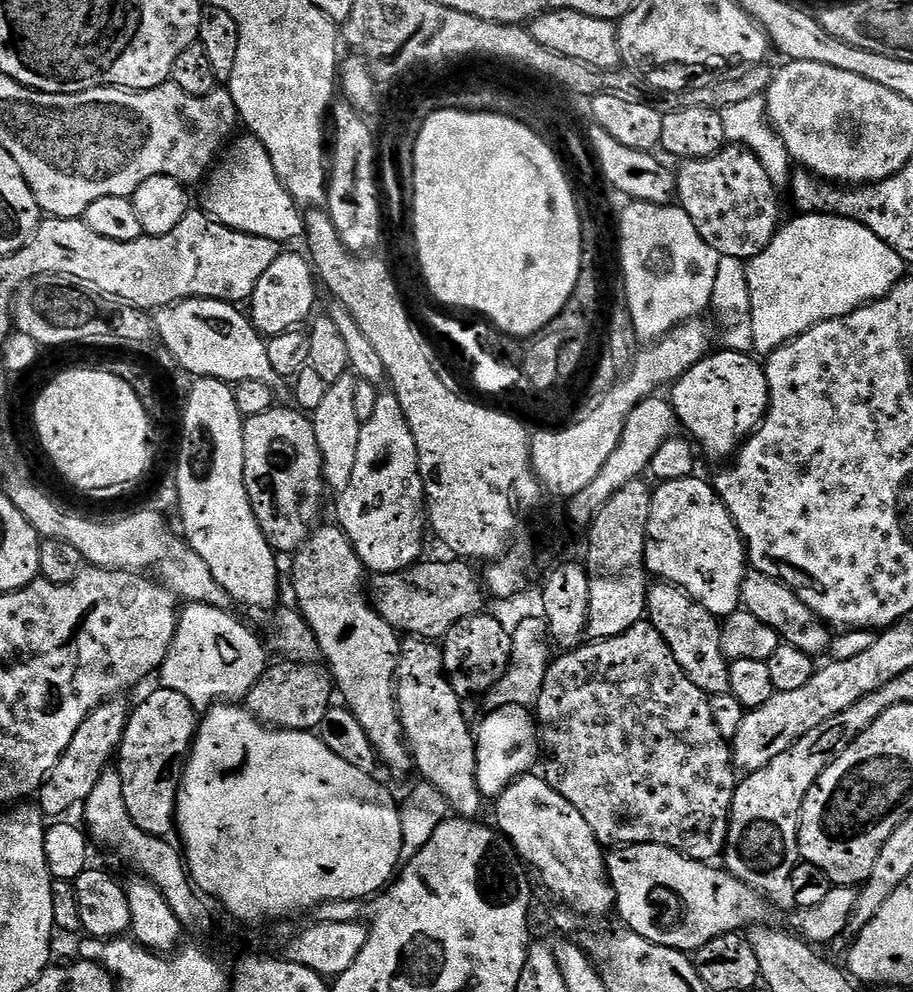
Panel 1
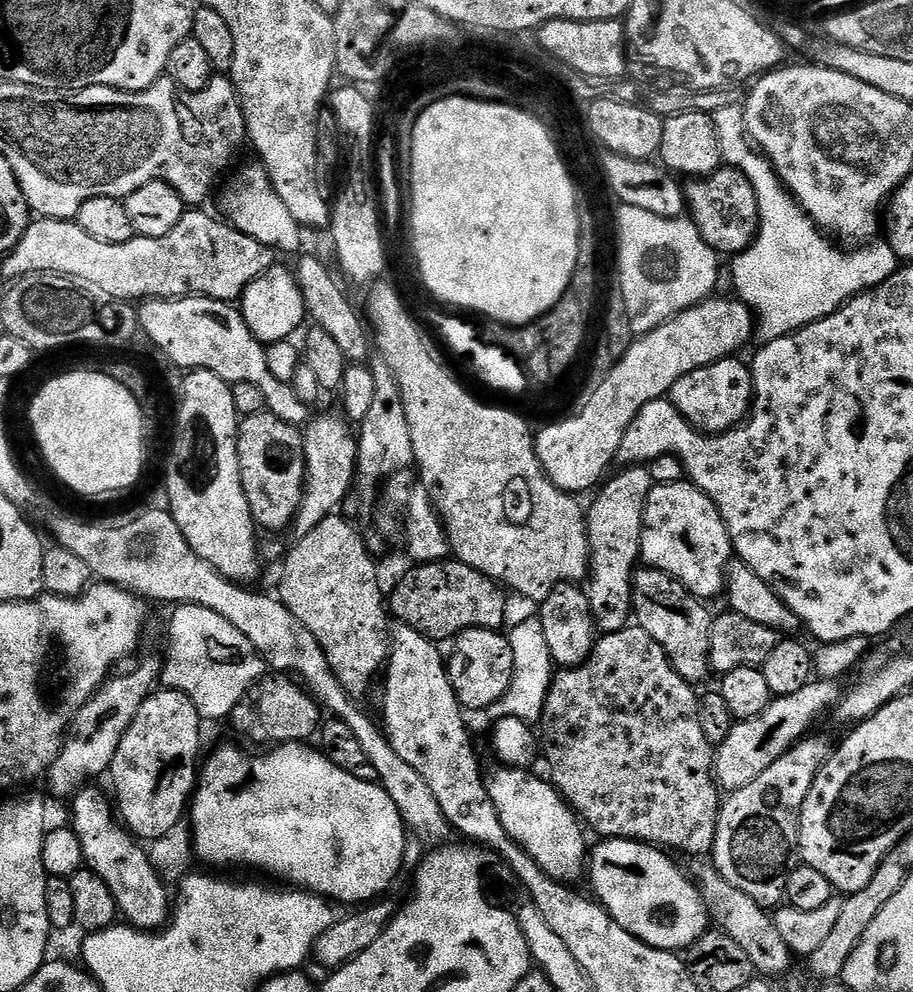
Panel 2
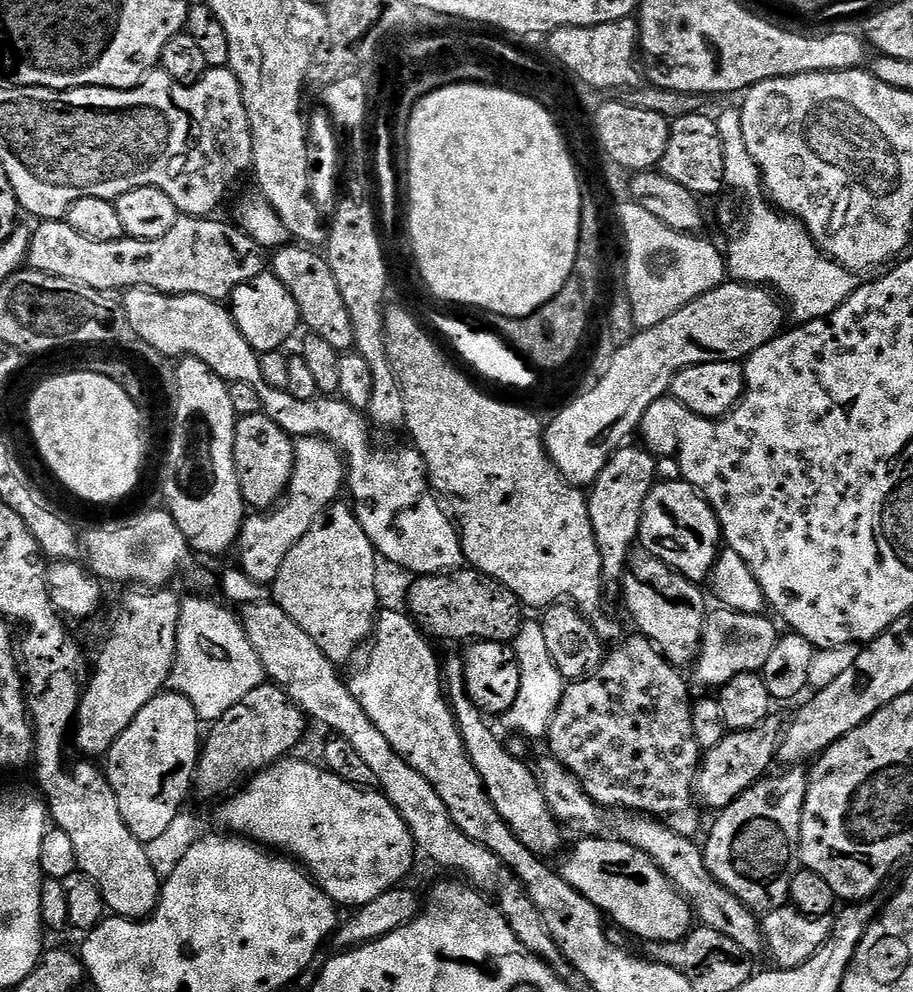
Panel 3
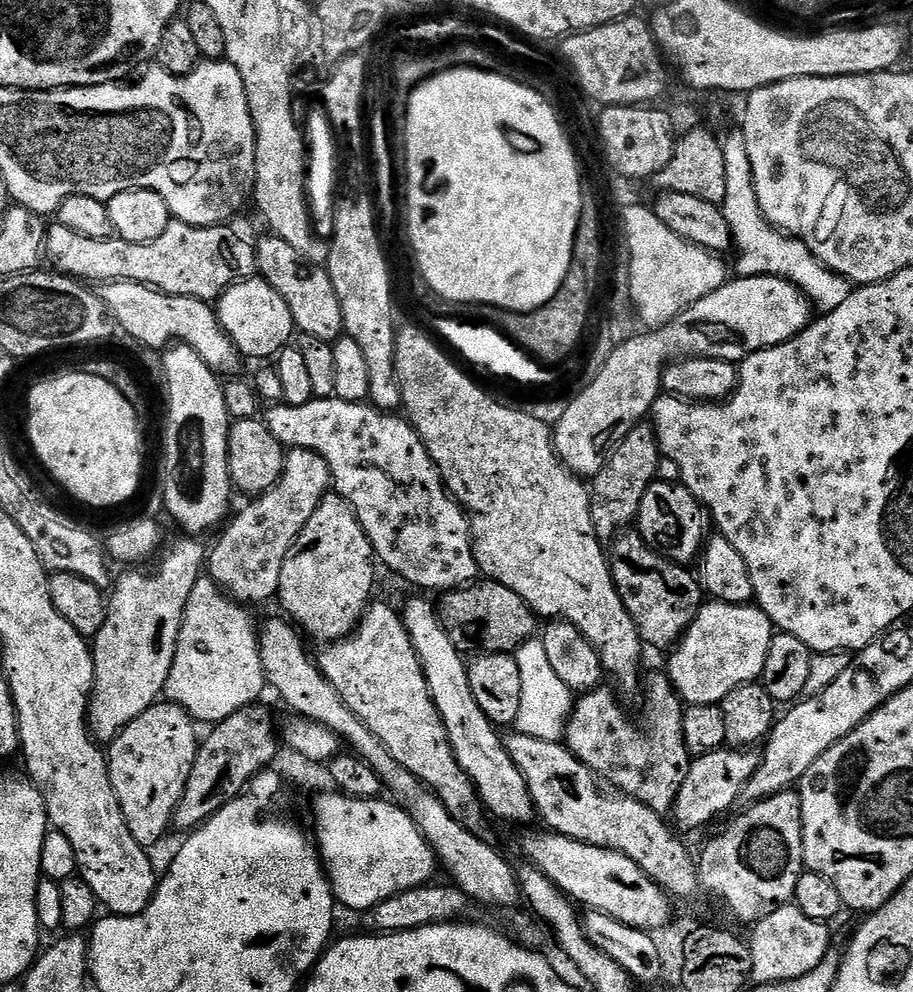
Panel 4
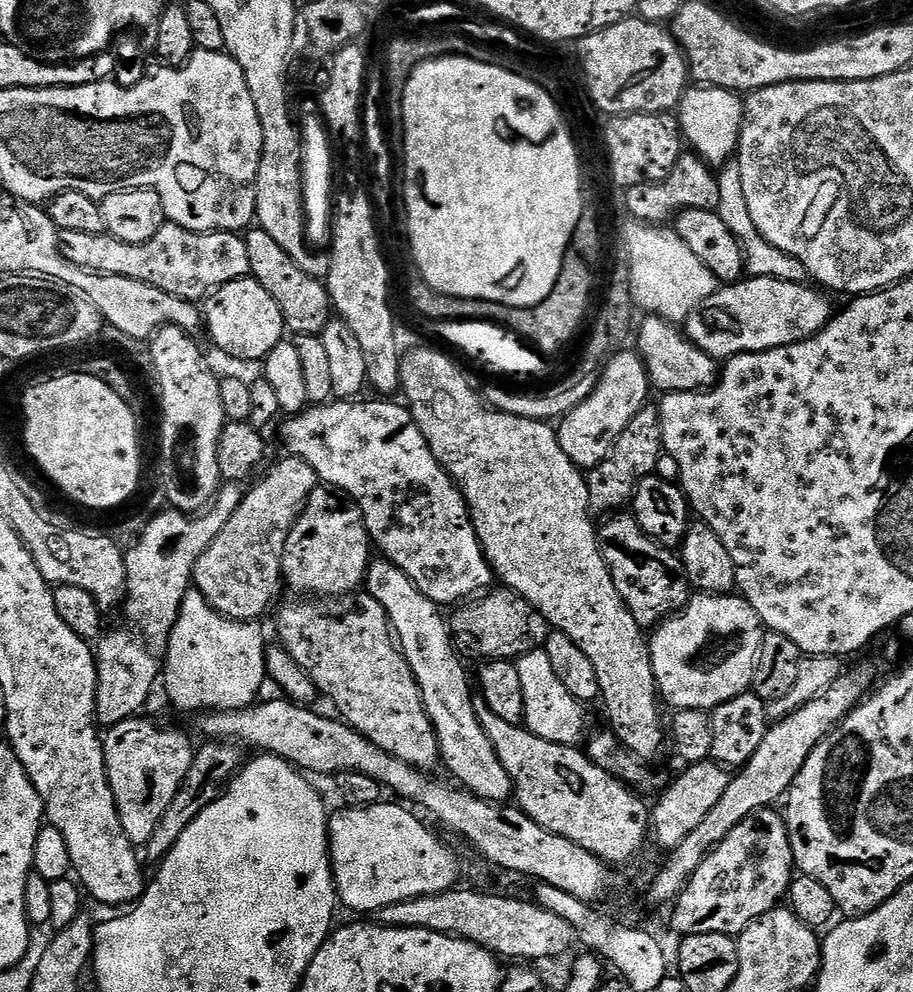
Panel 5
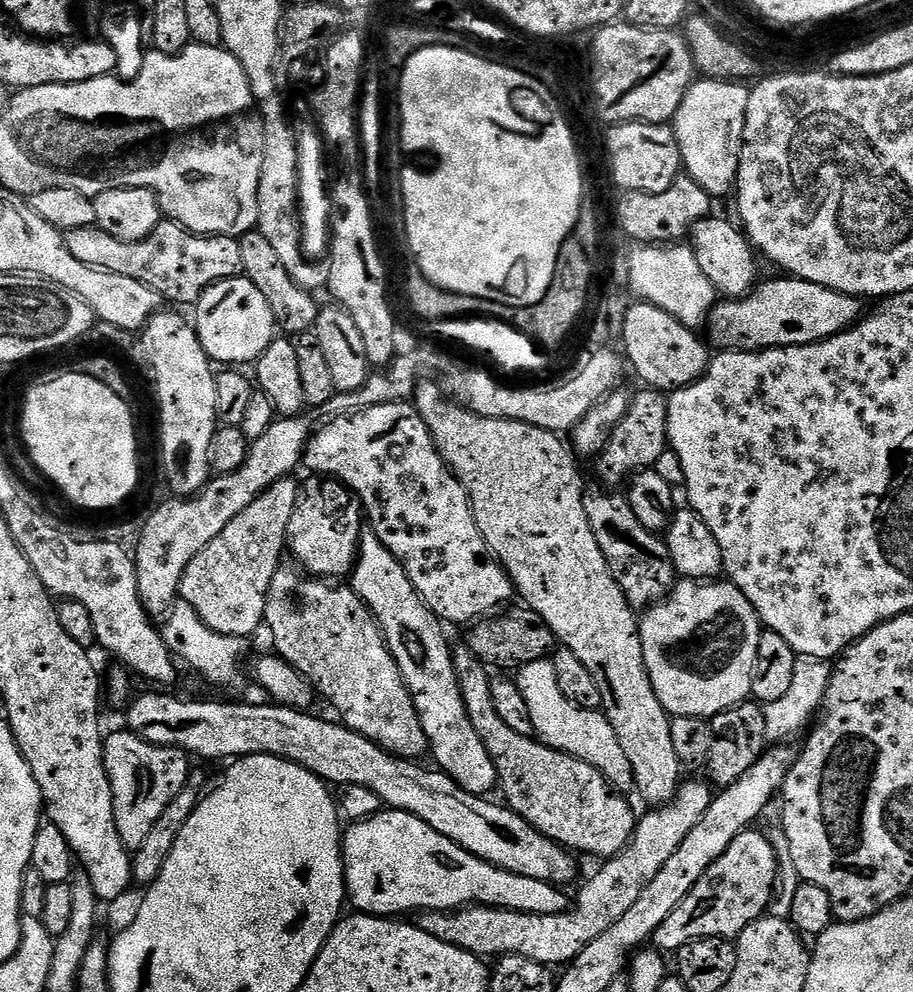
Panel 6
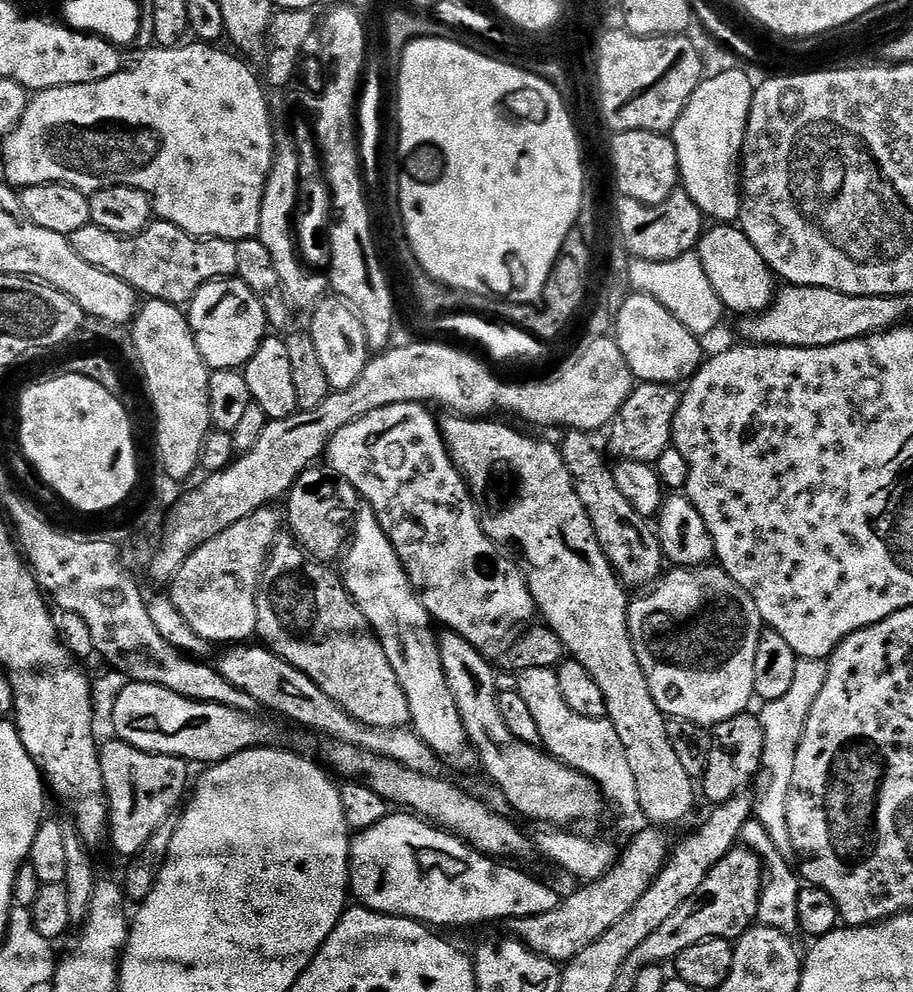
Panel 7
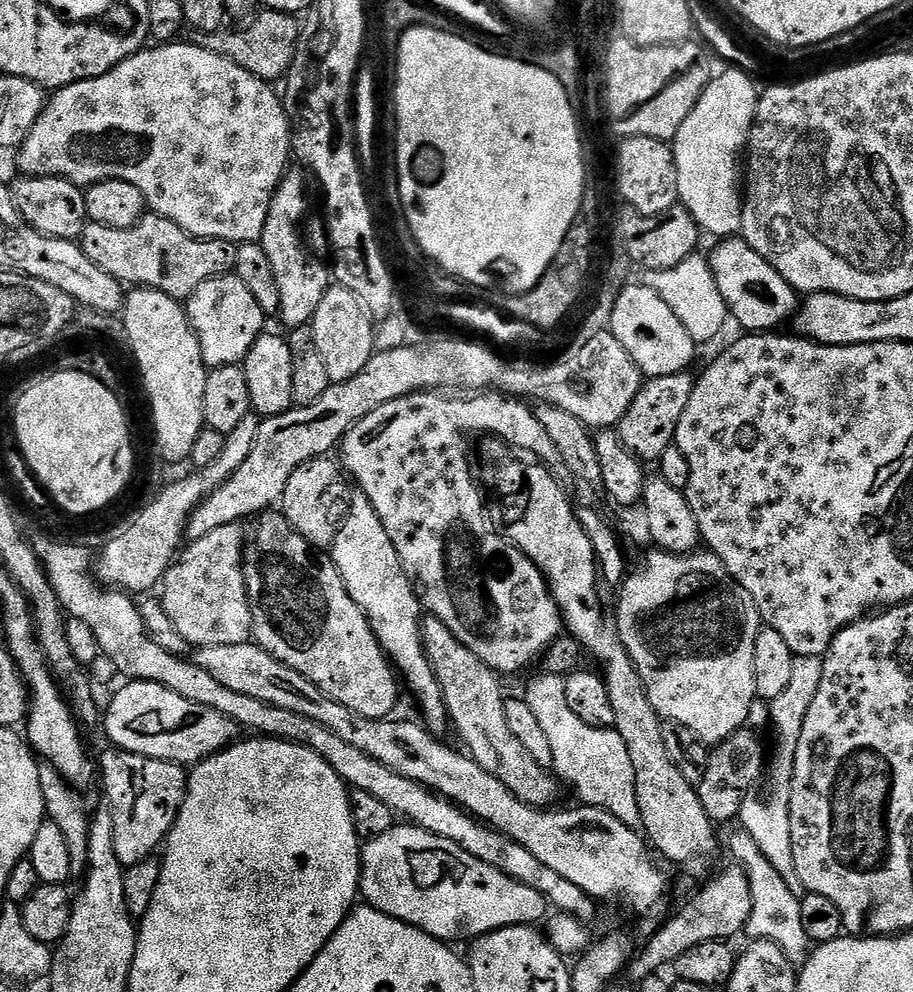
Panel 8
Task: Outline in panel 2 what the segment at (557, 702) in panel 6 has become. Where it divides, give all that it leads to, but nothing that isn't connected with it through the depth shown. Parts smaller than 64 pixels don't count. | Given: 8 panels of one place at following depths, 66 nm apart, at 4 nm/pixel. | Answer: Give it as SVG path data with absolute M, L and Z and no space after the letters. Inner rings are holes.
M539 618L520 620L513 626L512 632L507 633L507 638L510 650L514 650L514 678L510 682L510 690L506 690L503 698L486 709L486 716L489 716L489 721L492 722L507 716L517 716L519 720L529 722L539 721L544 715L544 703L554 675L550 646L546 646L546 634L542 630L542 622Z

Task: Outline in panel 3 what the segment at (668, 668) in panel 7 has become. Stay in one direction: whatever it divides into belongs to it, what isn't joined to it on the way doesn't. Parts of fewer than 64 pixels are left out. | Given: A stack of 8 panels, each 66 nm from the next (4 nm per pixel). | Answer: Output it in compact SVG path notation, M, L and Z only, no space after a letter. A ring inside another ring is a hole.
M728 608L715 611L707 613L704 633L700 638L700 651L694 661L697 682L712 690L718 690L723 684L730 682L730 678L738 678L738 674L764 669L766 658L770 658L770 650L774 650L778 639L778 631L767 620L767 615L742 614Z

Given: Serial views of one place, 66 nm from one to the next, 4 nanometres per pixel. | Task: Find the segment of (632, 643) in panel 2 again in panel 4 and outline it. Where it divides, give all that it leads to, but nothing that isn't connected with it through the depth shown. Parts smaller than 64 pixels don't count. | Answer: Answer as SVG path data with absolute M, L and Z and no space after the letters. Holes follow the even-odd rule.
M667 675L652 676L644 688L644 721L640 728L635 728L628 721L622 705L616 701L616 696L607 686L596 688L593 692L583 693L572 705L572 716L568 719L568 728L564 731L563 743L579 758L588 769L605 785L611 786L621 796L629 796L650 810L661 814L673 811L676 795L686 782L686 774L690 770L693 757L686 750L686 738L682 738L682 714L686 705L676 692L672 681Z

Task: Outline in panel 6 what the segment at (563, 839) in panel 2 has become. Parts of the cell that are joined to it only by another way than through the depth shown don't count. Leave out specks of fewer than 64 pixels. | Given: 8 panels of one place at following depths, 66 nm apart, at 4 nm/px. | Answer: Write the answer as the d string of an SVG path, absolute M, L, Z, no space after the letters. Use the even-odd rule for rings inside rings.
M371 530L360 533L360 553L350 573L350 587L372 611L394 662L398 662L398 670L412 695L414 710L418 710L422 730L426 730L428 752L436 759L435 767L462 790L475 796L488 794L498 784L496 767L482 738L478 738L478 730L474 730L474 722L470 722L470 714L466 714L466 702L462 702L462 690L452 661L454 648L448 645L445 625L416 593L398 558L382 546Z

